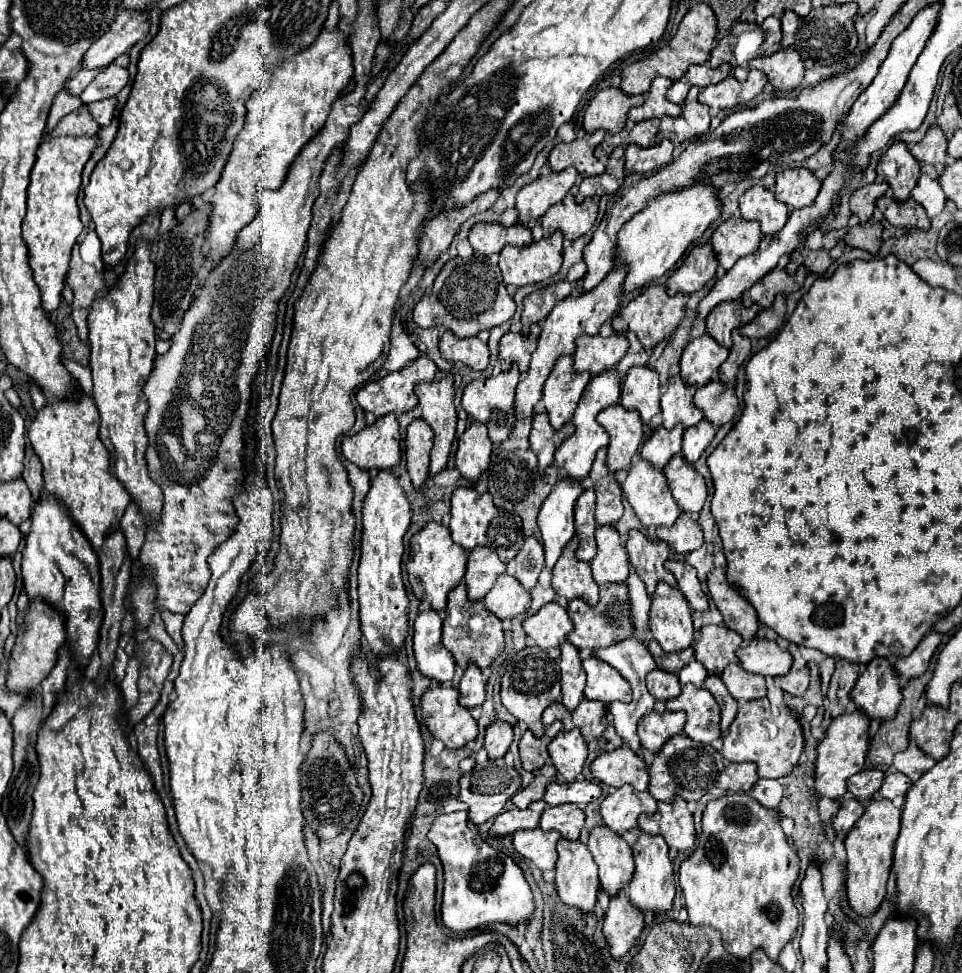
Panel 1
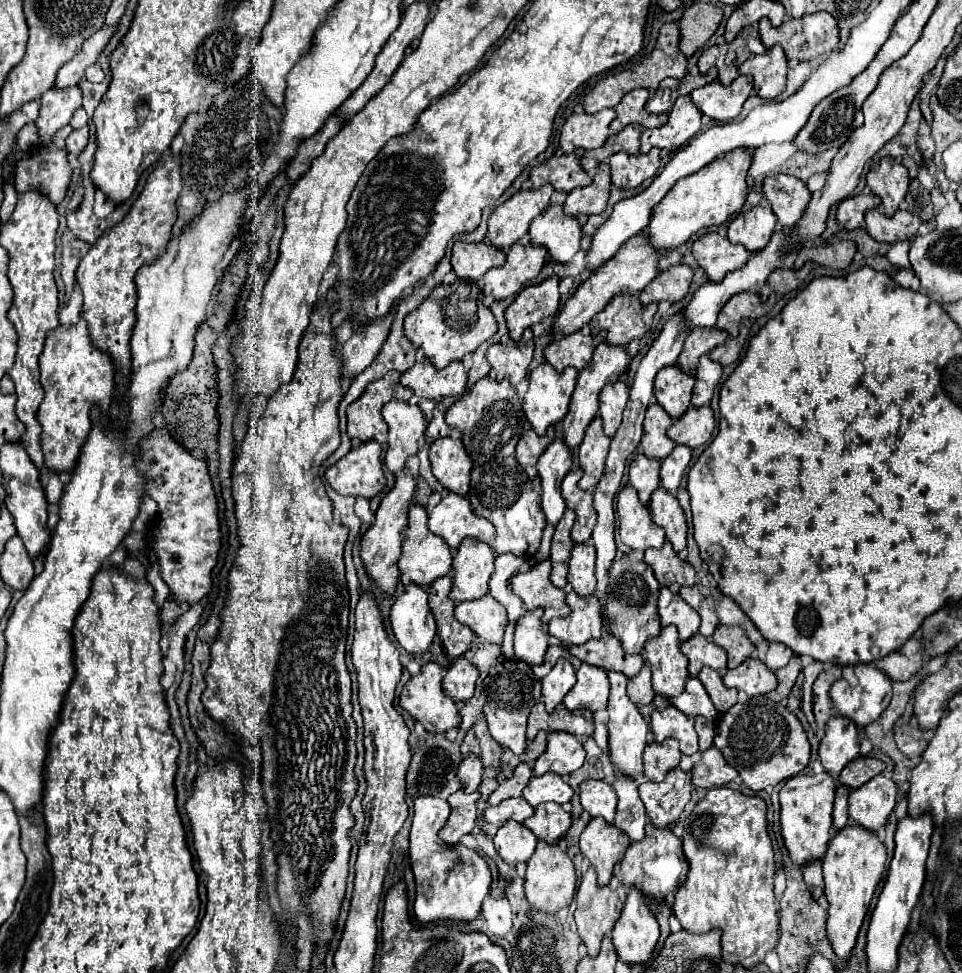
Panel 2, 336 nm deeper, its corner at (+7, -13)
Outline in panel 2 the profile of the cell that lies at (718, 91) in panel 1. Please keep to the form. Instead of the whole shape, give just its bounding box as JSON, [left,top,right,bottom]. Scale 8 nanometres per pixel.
[690,76,750,122]

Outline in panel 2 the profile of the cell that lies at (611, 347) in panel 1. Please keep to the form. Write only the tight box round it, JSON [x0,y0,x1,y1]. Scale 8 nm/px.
[544,332,594,372]

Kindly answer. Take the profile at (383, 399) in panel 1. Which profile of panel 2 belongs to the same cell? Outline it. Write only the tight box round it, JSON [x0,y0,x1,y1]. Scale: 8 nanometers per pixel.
[346,372,414,442]

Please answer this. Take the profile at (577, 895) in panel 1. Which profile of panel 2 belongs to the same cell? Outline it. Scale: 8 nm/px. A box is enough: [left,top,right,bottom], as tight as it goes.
[524,840,576,914]

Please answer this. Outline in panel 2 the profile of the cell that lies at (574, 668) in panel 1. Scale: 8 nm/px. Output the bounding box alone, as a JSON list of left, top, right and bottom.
[542,658,576,712]

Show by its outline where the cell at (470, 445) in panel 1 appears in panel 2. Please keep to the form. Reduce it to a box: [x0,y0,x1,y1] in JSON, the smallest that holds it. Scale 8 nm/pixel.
[428,438,472,496]

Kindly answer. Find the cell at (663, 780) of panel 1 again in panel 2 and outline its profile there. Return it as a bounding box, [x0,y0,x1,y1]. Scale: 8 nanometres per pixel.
[640,768,690,828]

